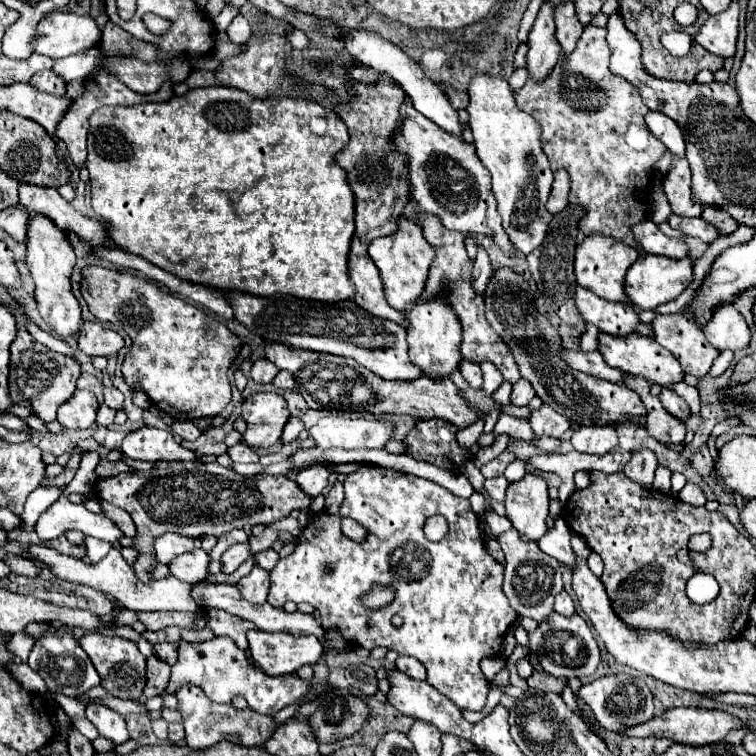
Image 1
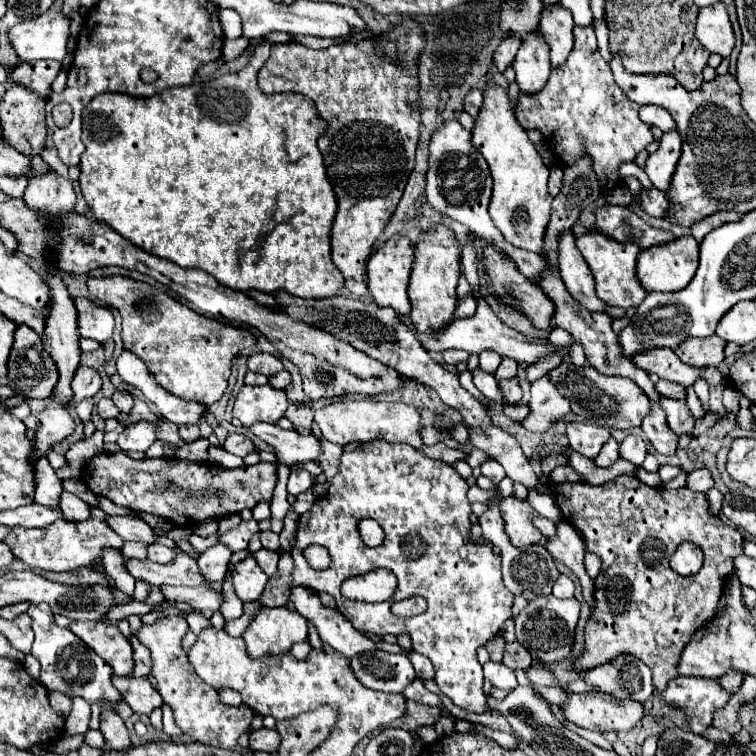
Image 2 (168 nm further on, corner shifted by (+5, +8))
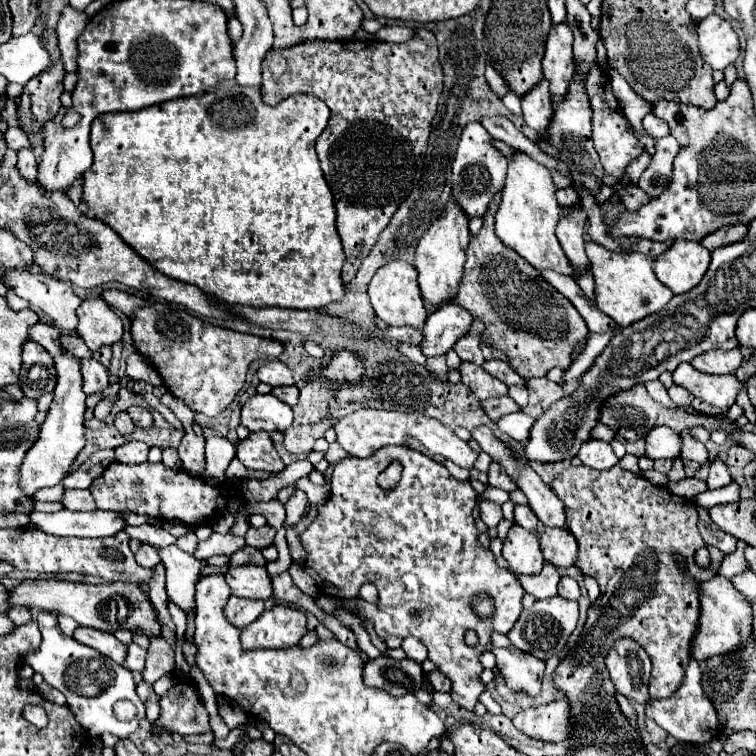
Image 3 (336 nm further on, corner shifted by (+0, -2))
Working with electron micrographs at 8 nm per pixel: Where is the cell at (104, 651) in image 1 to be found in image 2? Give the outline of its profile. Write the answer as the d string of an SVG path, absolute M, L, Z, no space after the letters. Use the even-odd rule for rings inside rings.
M71 622L69 630L79 636L95 654L99 654L111 668L115 676L129 676L133 672L133 648L129 638L125 638L115 624L105 624L105 622Z

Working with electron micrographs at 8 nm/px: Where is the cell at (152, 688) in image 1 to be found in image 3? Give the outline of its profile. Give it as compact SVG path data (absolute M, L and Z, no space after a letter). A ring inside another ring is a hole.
M132 642L132 644L128 646L126 666L128 666L132 672L142 672L142 668L144 668L144 658L146 658L146 650Z

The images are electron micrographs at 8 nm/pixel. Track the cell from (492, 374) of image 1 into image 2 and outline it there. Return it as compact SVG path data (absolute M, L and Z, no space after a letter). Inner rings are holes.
M481 352L479 354L479 368L487 374L495 374L499 362L501 362L501 356L497 356L493 352Z

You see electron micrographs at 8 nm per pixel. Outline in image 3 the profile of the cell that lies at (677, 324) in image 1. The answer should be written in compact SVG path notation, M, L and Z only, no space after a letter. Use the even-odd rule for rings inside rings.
M738 348L734 350L710 350L704 352L702 356L696 356L690 364L706 374L734 374L738 366L744 362L744 356L740 354Z

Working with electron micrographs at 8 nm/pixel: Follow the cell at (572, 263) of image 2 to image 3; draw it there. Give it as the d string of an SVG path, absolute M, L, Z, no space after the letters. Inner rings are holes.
M584 208L574 210L572 214L564 214L560 216L558 228L556 228L556 236L566 252L566 256L570 258L570 262L578 268L578 274L584 274L588 268L588 256L584 252L584 226L586 226L586 212Z

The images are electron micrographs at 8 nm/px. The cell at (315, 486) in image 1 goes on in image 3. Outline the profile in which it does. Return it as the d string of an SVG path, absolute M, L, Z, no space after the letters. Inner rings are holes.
M296 490L296 494L290 496L290 500L286 502L286 522L284 522L286 528L290 528L302 520L302 516L306 512L306 504L308 504L308 500L302 490Z

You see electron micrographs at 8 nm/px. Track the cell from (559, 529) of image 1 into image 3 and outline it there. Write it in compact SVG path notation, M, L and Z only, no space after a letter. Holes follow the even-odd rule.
M516 506L516 508L514 508L514 522L520 524L522 528L526 528L526 530L536 530L536 528L542 526L542 524L536 520L534 512L530 510L530 506Z

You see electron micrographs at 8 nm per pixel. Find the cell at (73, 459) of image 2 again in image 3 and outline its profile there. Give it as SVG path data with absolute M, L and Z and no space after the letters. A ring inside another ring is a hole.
M118 395L114 397L103 398L94 409L94 416L99 420L104 421L111 413L115 403L118 400Z

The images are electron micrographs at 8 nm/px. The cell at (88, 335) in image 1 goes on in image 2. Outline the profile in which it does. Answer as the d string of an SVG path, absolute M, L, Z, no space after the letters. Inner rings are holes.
M75 298L75 308L79 312L79 332L83 338L93 338L105 344L115 328L115 318L107 308L97 306L87 298Z

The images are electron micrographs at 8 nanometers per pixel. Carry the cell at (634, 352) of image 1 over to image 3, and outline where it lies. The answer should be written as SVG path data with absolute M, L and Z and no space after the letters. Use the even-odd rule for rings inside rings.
M680 364L674 370L674 382L678 386L688 388L696 398L702 398L704 402L722 412L728 412L728 408L736 402L736 396L742 388L742 382L738 382L734 374L704 374L694 370L692 364Z

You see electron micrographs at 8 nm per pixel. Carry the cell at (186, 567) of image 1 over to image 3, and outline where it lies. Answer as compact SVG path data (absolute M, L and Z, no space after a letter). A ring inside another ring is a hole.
M142 544L142 546L138 548L138 552L136 552L136 562L138 562L140 566L152 568L154 564L158 564L158 560L160 560L160 556L158 556L158 552L156 552L150 544Z

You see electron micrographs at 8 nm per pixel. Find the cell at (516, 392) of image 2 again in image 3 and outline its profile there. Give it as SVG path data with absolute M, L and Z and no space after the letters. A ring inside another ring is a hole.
M502 396L502 398L490 398L490 400L484 400L480 402L482 410L486 412L486 416L496 422L500 416L506 416L506 414L512 414L512 412L518 412L518 404L514 404L514 400L510 400L510 396Z

